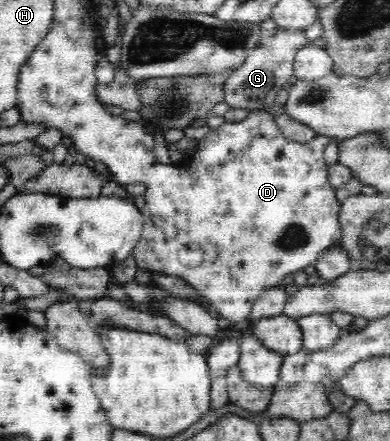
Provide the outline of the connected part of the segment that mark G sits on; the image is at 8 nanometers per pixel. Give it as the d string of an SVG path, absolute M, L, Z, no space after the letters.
M278 29L271 36L261 40L245 61L227 77L223 85L223 97L231 108L263 110L277 103L275 99L282 99L286 89L291 84L294 75L294 59L296 51L311 42L304 31Z

